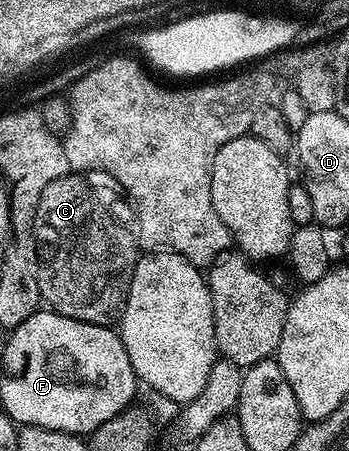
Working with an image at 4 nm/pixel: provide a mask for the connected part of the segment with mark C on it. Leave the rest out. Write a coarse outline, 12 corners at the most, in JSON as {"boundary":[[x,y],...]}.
{"boundary":[[71,173],[38,192],[45,306],[114,327],[140,258]]}

